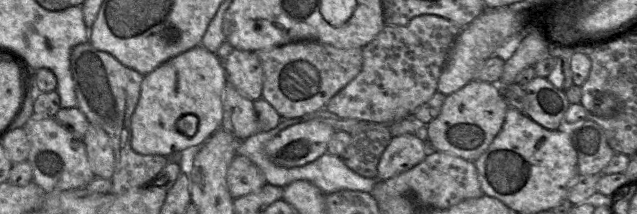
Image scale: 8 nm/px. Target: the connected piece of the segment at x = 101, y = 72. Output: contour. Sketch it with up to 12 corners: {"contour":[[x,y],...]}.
{"contour":[[89,42],[73,47],[77,107],[109,137],[111,192],[152,182],[168,164],[131,147],[144,75]]}

